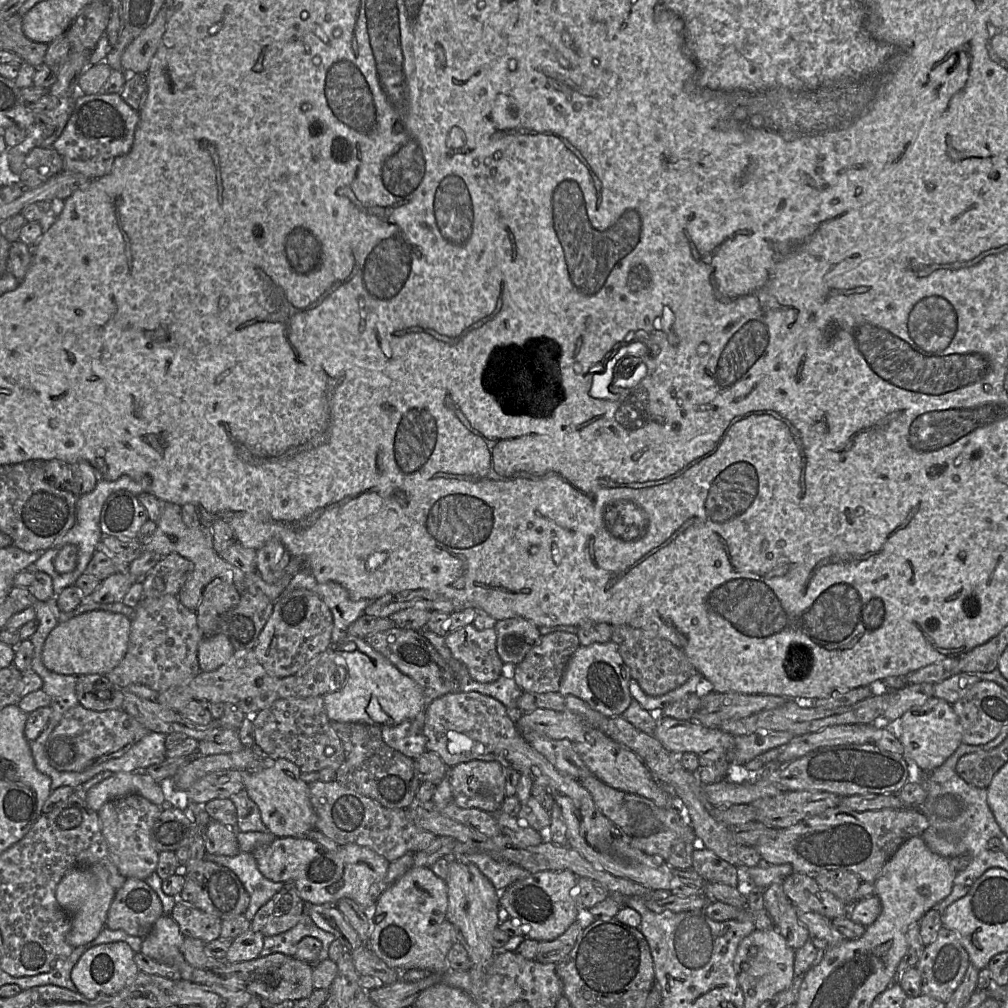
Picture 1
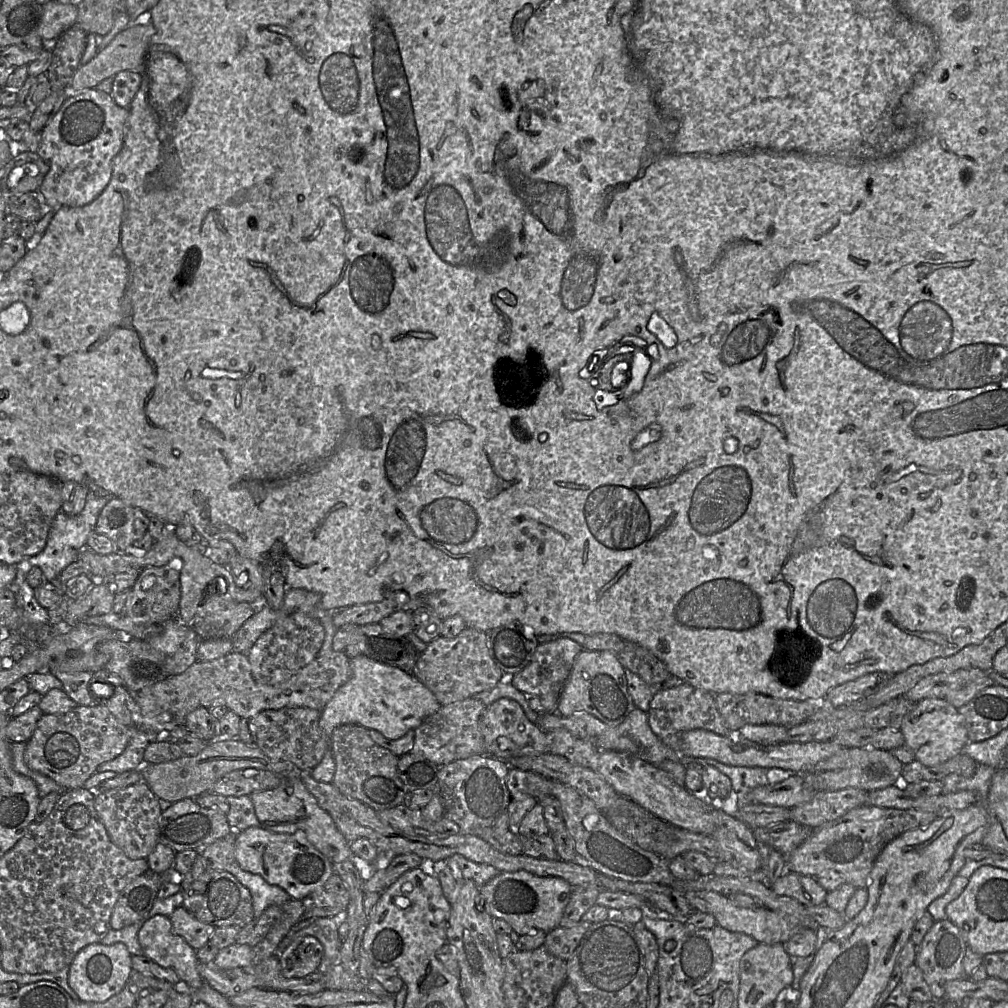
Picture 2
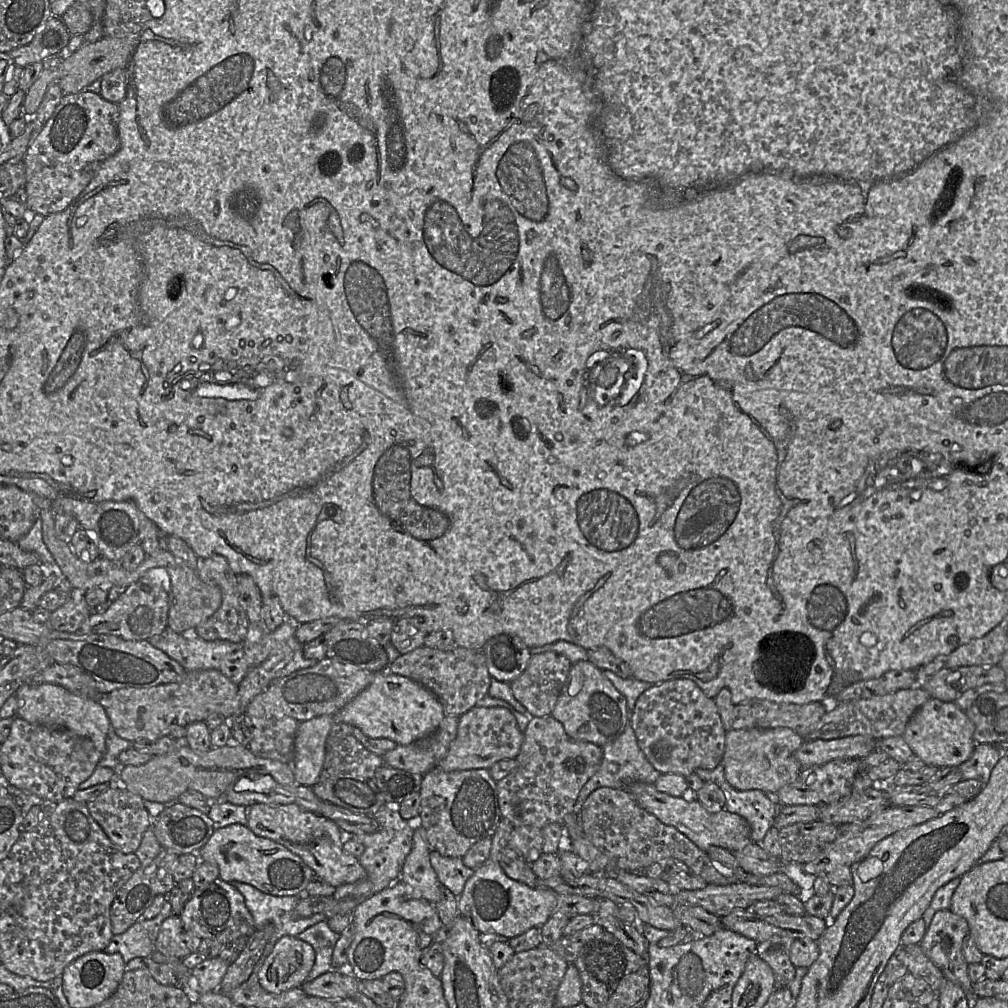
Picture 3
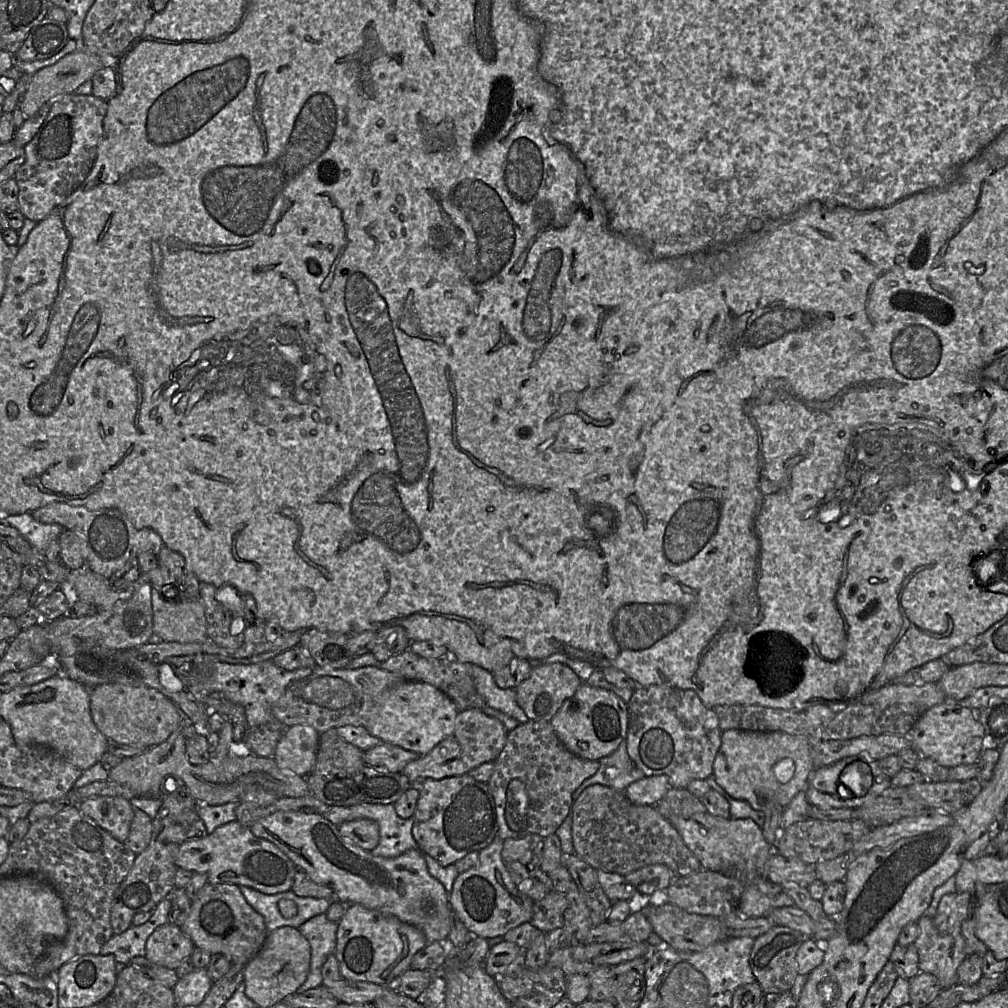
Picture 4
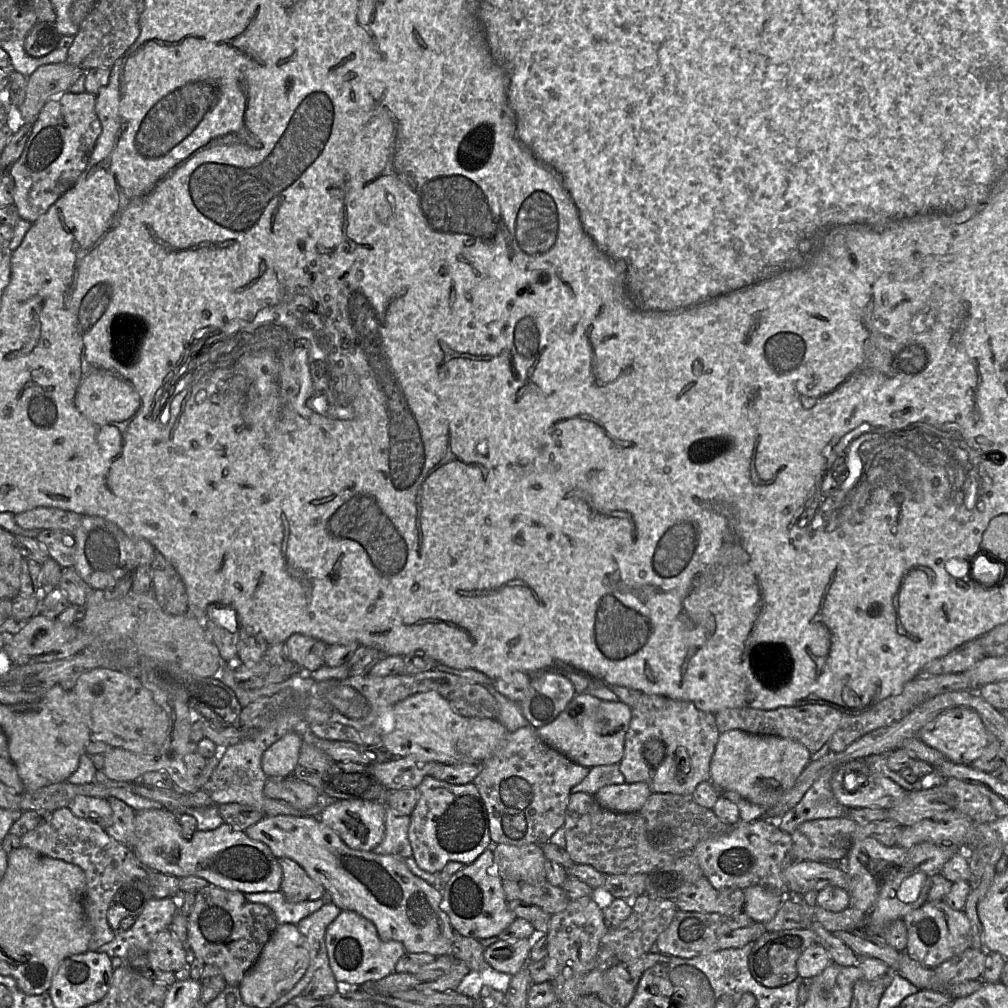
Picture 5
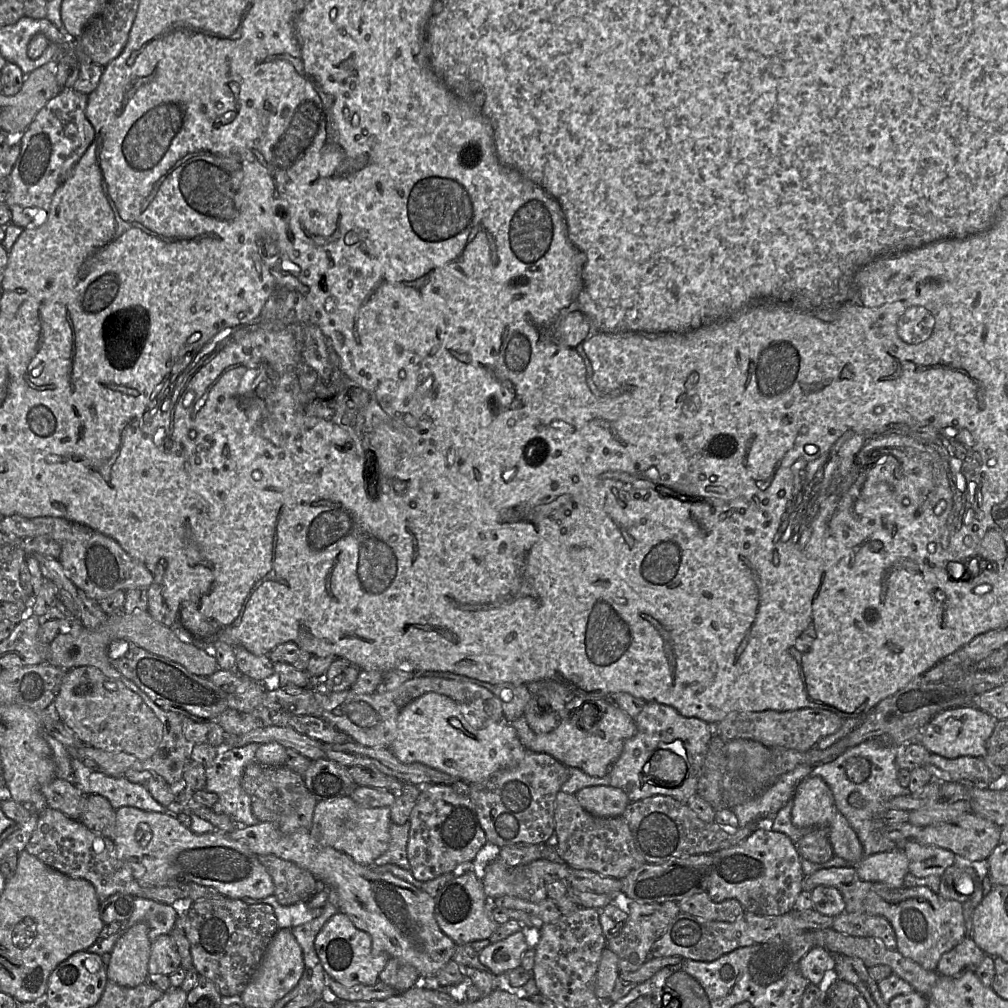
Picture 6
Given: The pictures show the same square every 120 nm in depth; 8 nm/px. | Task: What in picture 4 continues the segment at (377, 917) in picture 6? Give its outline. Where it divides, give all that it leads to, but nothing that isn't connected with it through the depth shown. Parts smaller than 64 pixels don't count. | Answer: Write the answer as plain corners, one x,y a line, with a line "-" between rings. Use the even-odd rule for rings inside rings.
276,811
259,819
250,829
256,837
276,845
296,865
297,869
303,870
312,881
332,888
339,902
346,905
360,904
368,909
391,914
400,921
419,928
427,942
447,940
454,919
454,912
449,905
449,894
444,886
430,875
424,858
425,853
418,848
410,849
393,858
373,856
344,838
338,826
315,813

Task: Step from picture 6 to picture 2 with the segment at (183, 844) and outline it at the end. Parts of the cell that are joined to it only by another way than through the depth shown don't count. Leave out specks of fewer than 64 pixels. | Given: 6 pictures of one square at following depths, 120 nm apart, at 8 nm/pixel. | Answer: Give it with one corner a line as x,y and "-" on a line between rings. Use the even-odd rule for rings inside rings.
261,827
247,828
236,835
235,860
242,870
282,888
294,900
321,889
335,873
332,863
307,841
302,831
289,835
271,833

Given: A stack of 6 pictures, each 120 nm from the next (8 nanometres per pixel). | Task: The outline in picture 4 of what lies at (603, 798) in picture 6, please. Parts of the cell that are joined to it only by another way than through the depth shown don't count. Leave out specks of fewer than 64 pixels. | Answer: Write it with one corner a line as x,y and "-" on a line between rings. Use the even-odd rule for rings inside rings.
666,775
645,776
631,783
623,793
635,805
654,806
671,788

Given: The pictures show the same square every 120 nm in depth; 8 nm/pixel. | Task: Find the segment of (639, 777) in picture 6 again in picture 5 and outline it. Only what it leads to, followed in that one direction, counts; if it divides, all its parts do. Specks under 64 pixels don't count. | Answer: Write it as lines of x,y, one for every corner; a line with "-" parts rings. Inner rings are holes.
645,693
642,694
638,703
634,707
630,707
630,708
631,708
632,716
631,716
629,728
624,738
623,758
619,762
619,768
621,773
624,776
625,783
646,782
649,785
649,788
652,793
673,793
673,794
680,794
680,795
683,795
683,794
691,795
699,783
704,781
709,781
711,779
710,763
711,763
711,759
714,754
719,736
721,734
716,724
715,714
699,710
695,706
695,704
690,701
674,700
661,695
650,695
-
679,747
686,748
690,758
690,771
687,774
684,774
678,770
676,751

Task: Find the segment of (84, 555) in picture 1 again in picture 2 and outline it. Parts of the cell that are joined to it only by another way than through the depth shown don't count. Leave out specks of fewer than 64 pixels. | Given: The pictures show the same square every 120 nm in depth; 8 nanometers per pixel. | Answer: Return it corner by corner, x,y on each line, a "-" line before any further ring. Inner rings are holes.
89,492
87,502
82,511
75,516
68,516
59,511
52,522
45,548
37,555
27,559
27,566
39,567
47,581
57,582
61,572
70,564
78,561
81,551
86,549
89,534
95,525
103,507
114,497
96,496

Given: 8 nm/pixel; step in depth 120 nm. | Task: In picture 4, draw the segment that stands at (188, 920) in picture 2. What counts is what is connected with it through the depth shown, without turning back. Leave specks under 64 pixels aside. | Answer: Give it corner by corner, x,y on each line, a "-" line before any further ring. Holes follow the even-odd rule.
166,923
158,927
146,942
145,957
152,963
175,970
186,958
191,957
195,946
192,940
178,927

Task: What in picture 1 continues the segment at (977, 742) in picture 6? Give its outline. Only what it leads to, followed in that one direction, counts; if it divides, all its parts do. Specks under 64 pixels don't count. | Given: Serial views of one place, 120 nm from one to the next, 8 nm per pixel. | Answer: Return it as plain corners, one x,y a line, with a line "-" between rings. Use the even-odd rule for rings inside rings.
931,697
930,699
928,699
925,703
921,704
921,705
916,705
912,708
910,708
908,711
906,711
901,718
898,720
898,722
895,724
895,729
897,731
897,737
899,738
900,742
902,743
903,747
904,747
904,752
903,752
903,757
905,758
905,760
907,761
907,765
908,765
908,761
913,761
914,763
916,763
919,768
921,770
923,770
924,773
930,773
931,771
935,770
936,768
938,768
939,766
941,766
946,759
951,756
955,750
958,748
958,746
962,743
962,726
959,722
959,718
956,715
955,711
953,710
953,707
951,704
949,704
948,702
946,702
945,700
941,699
941,698
937,698
937,697

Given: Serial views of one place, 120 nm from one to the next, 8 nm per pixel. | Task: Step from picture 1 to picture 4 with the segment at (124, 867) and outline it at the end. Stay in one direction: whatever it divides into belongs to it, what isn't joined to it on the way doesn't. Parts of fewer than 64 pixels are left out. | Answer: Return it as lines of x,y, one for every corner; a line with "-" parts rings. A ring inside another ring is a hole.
96,796
83,800
78,807
119,842
127,839
134,817
130,800
120,796

